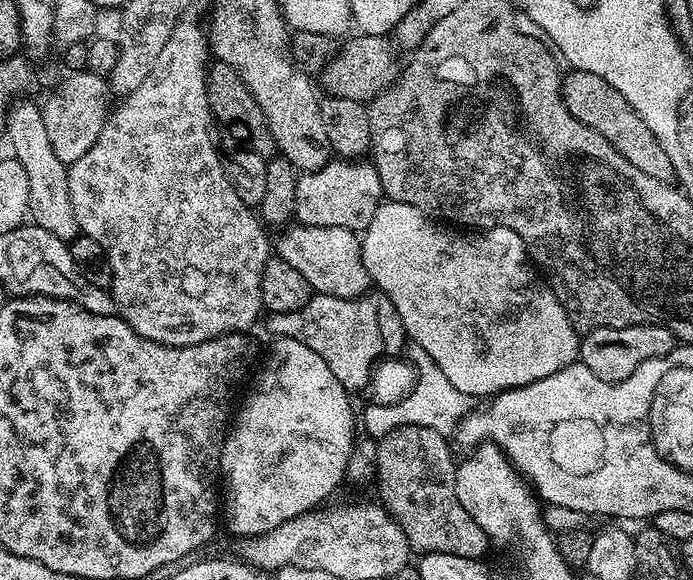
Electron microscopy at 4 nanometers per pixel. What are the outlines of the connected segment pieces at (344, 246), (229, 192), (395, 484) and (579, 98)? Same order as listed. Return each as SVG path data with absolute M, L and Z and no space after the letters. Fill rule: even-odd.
M299 222L285 227L281 232L284 233L274 240L275 255L280 256L282 262L290 262L290 266L294 266L294 270L310 282L313 293L334 298L354 298L369 291L370 277L362 262L361 237L357 233L342 226L310 226Z
M181 18L174 26L174 30L166 42L166 46L162 46L162 54L158 54L158 62L154 62L150 74L146 74L146 82L142 82L142 86L138 86L138 90L134 90L129 96L123 97L123 99L119 101L120 109L118 109L117 112L115 109L115 111L109 115L108 119L104 121L104 129L98 134L94 146L90 146L90 150L86 150L86 154L82 154L82 158L78 158L78 162L74 162L68 169L70 202L74 206L74 218L78 218L78 226L80 227L81 233L90 238L94 238L94 242L98 242L98 246L102 246L102 250L106 250L106 258L110 262L110 270L112 271L112 287L110 291L116 303L117 313L134 331L138 334L142 334L142 338L150 338L150 342L158 342L159 344L174 346L175 348L201 344L207 340L214 339L216 336L224 336L227 332L247 333L249 331L248 327L250 327L259 316L262 316L262 305L260 303L260 299L262 298L262 270L270 258L270 236L268 240L267 234L264 233L264 231L266 231L265 225L262 223L259 215L257 215L249 205L244 204L243 199L238 198L238 194L234 194L234 186L230 186L228 176L224 172L224 162L221 153L219 151L216 153L216 144L212 141L214 121L212 111L208 105L208 99L206 98L206 78L208 77L209 67L210 49L205 25L203 23L195 24L194 21L188 20L188 18Z
M398 426L390 430L390 434L379 437L375 460L374 485L380 491L379 503L398 522L402 534L406 534L409 549L413 553L441 552L454 554L467 560L481 559L484 551L490 548L487 534L466 514L462 502L458 502L458 494L454 490L457 461L452 460L452 452L448 449L449 437L438 430L430 430L430 426Z
M573 68L563 73L560 89L566 102L566 110L570 110L570 114L574 114L578 122L598 130L598 134L607 136L618 154L626 158L626 162L638 166L638 170L642 170L642 174L650 174L650 178L666 181L673 179L677 165L670 158L670 154L662 150L662 142L658 142L654 130L650 130L646 122L642 122L638 110L634 110L634 106L630 106L630 102L626 102L626 98L622 98L622 94L618 94L618 90L610 86L610 82L606 82L606 78L590 74L590 70Z

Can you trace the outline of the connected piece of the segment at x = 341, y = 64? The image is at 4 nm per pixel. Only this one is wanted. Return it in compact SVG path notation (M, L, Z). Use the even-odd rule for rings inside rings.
M356 34L353 40L347 40L343 41L345 44L342 44L339 51L318 73L318 84L323 91L325 88L324 92L328 96L353 99L354 102L367 105L368 101L396 83L396 77L402 71L402 60L396 57L397 49L388 36Z

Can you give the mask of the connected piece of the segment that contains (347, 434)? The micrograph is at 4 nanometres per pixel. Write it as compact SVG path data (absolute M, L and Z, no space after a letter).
M281 336L271 343L268 357L256 376L256 392L245 398L240 413L238 408L220 451L222 516L228 519L228 528L236 538L263 536L282 526L282 522L319 509L325 503L323 500L340 483L345 483L348 459L358 432L357 417L356 420L352 417L353 397L334 378L330 366L310 346L302 346L294 338Z

